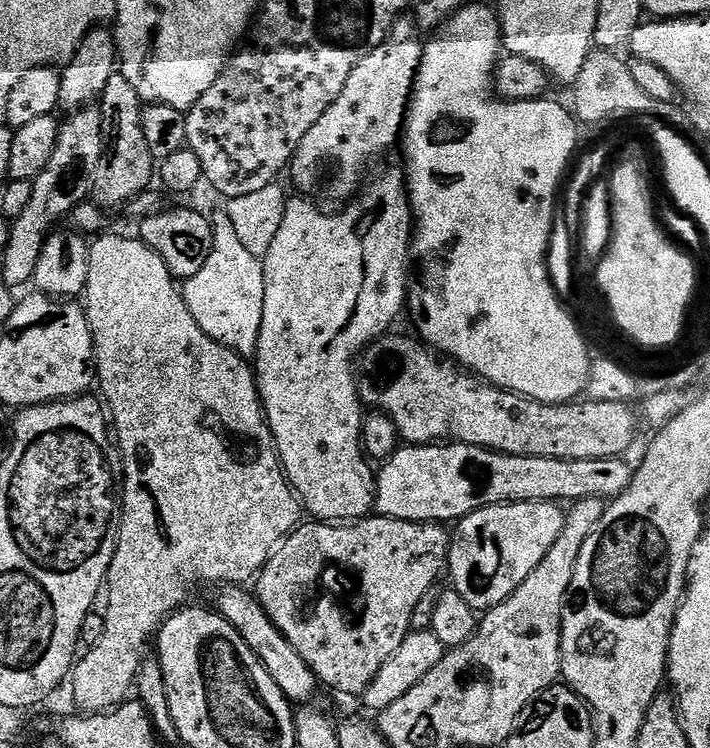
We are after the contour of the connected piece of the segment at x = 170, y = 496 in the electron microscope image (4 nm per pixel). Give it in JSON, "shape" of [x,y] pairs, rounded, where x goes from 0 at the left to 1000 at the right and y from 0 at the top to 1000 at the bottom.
{"shape":[[[154,313],[142,314],[139,318],[128,322],[124,338],[127,340],[127,366],[124,368],[124,382],[121,386],[121,416],[124,418],[124,434],[130,443],[130,455],[135,459],[135,501],[138,504],[138,519],[146,523],[144,528],[145,539],[149,541],[151,549],[155,552],[155,567],[161,574],[162,587],[166,590],[166,603],[175,616],[175,646],[172,648],[172,683],[169,687],[169,713],[163,721],[163,739],[152,758],[152,773],[149,777],[149,797],[152,791],[152,814],[145,814],[144,822],[146,825],[146,852],[144,858],[138,858],[138,864],[123,868],[108,881],[100,900],[99,916],[101,914],[101,930],[107,934],[107,941],[114,953],[134,955],[137,952],[149,952],[163,945],[166,941],[175,940],[182,934],[183,926],[187,924],[192,902],[197,894],[199,882],[204,881],[206,872],[203,865],[224,846],[227,834],[242,822],[244,818],[261,811],[266,806],[265,795],[280,783],[282,775],[287,781],[310,781],[308,783],[344,783],[351,778],[359,777],[366,769],[366,763],[376,754],[382,746],[383,739],[389,737],[392,729],[410,714],[417,710],[420,702],[425,695],[425,675],[423,667],[418,666],[411,651],[406,648],[406,642],[400,638],[400,628],[394,624],[394,610],[389,604],[389,592],[383,588],[383,576],[377,568],[377,561],[372,556],[372,545],[366,540],[366,528],[363,527],[363,516],[361,515],[361,500],[356,488],[351,485],[345,477],[338,476],[330,467],[321,467],[315,461],[310,461],[301,453],[296,452],[293,447],[285,441],[283,436],[273,428],[273,421],[268,420],[259,402],[258,389],[251,384],[251,376],[244,369],[241,361],[234,356],[234,350],[228,350],[228,345],[217,334],[211,334],[211,329],[206,329],[203,322],[196,318],[185,321],[180,316],[152,316]]]}

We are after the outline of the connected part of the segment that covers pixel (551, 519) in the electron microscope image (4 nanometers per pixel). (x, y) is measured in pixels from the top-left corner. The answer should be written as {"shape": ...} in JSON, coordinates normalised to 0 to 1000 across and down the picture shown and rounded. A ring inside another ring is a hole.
{"shape":[[[735,668],[720,674],[692,674],[689,679],[676,679],[672,684],[663,684],[641,702],[634,717],[631,730],[631,751],[628,770],[637,774],[635,790],[651,794],[651,799],[672,821],[680,821],[689,813],[701,810],[752,767],[758,751],[775,741],[775,730],[786,725],[786,719],[794,707],[797,684],[787,672],[756,671],[754,668]]]}

